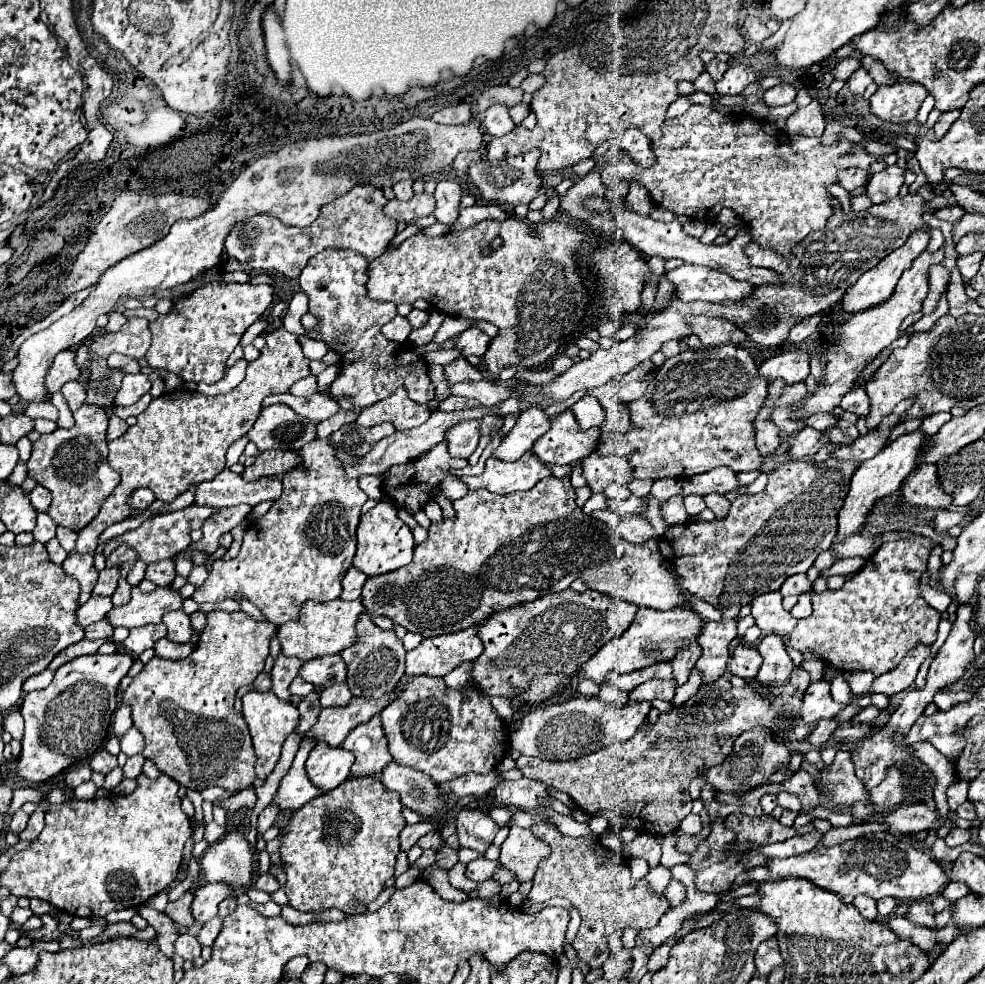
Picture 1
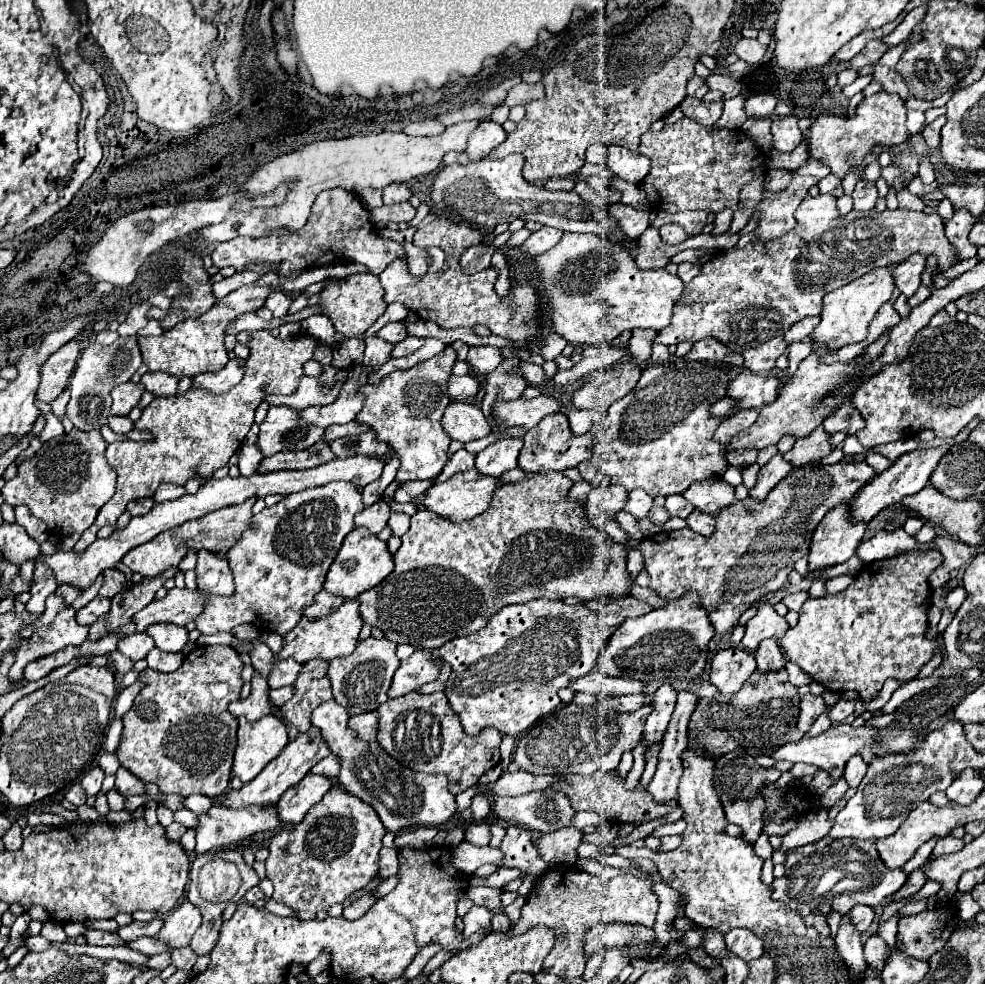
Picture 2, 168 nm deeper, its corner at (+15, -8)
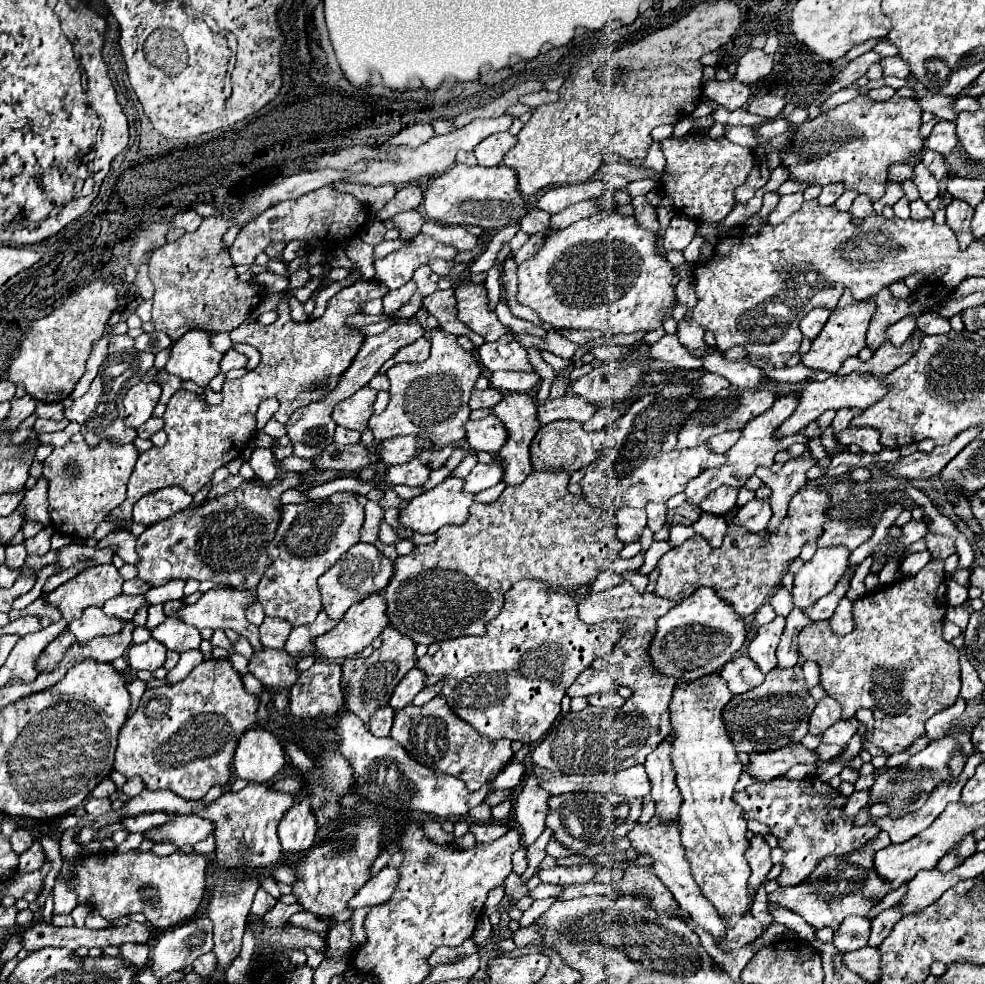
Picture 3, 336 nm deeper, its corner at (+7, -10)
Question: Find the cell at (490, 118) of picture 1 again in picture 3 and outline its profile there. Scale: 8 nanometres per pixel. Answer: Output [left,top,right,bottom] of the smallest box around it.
[474,131,516,167]

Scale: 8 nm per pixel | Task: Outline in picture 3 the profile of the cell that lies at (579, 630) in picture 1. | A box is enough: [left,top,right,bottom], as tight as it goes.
[416,581,618,743]

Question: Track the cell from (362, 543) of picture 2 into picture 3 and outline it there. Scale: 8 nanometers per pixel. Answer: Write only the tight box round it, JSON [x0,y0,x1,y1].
[318,541,394,619]

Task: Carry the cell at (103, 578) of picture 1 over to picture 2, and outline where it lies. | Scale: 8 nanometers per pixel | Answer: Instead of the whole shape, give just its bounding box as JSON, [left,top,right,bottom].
[98,569,128,597]

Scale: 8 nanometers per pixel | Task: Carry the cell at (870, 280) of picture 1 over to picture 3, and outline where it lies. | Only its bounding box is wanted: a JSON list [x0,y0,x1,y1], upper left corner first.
[802,289,876,373]

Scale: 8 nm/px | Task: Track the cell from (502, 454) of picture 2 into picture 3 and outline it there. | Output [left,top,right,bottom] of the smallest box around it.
[464,455,504,493]

